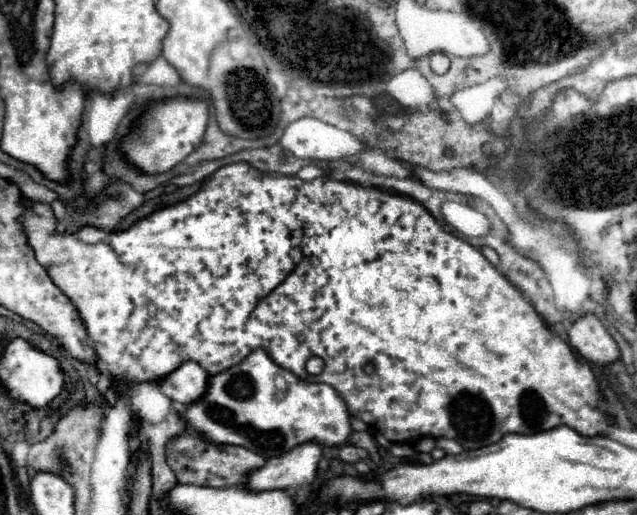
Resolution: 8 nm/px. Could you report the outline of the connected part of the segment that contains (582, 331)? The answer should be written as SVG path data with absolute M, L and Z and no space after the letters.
M592 314L578 318L572 324L568 336L570 336L570 346L586 362L610 366L620 360L620 350L618 350L614 338L608 334L604 324Z

